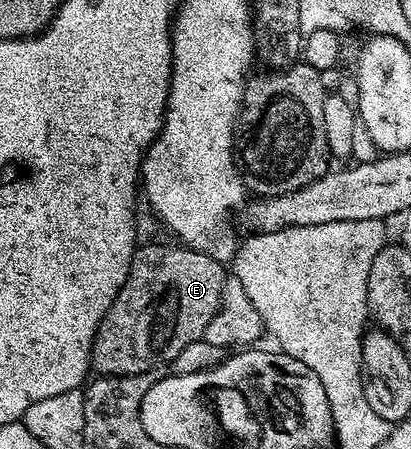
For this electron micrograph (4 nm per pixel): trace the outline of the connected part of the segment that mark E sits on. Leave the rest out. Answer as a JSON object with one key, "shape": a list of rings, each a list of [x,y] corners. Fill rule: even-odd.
{"shape":[[[185,244],[174,245],[175,246],[138,245],[137,251],[134,252],[133,259],[131,260],[131,268],[129,269],[127,280],[123,284],[119,296],[115,296],[111,308],[107,308],[107,312],[103,316],[103,320],[95,332],[95,340],[93,341],[93,360],[91,366],[98,375],[116,376],[118,374],[146,374],[148,370],[157,370],[158,368],[168,367],[169,362],[175,360],[175,356],[179,356],[179,352],[183,352],[183,348],[187,348],[187,344],[195,344],[204,339],[207,324],[211,324],[211,316],[215,316],[215,312],[221,303],[223,284],[227,277],[227,266],[226,263],[215,260],[211,256],[207,256],[201,250],[190,250]]]}

